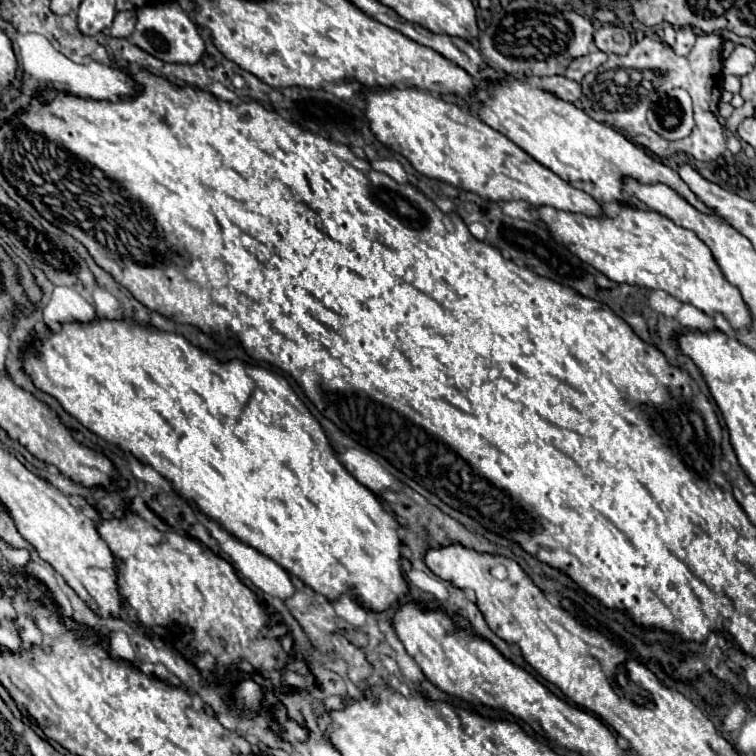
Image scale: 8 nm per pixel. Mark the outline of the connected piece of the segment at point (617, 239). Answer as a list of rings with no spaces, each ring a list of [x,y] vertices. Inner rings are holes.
[[[624,205],[620,209],[618,217],[586,217],[586,215],[574,215],[566,211],[554,211],[552,207],[540,207],[540,217],[546,221],[550,233],[558,243],[568,247],[574,255],[578,255],[584,263],[590,263],[598,271],[602,271],[608,279],[638,287],[650,287],[650,289],[662,289],[676,297],[682,303],[690,303],[696,309],[700,309],[706,315],[722,315],[734,331],[750,329],[754,325],[754,319],[738,291],[738,287],[730,285],[726,277],[722,275],[716,259],[712,259],[712,251],[704,241],[700,241],[692,231],[678,227],[668,217],[656,213],[656,211],[642,211],[630,205]]]

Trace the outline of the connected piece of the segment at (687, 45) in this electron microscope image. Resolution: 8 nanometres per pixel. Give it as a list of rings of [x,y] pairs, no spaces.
[[[682,27],[676,31],[676,43],[673,45],[673,50],[676,51],[676,55],[688,55],[690,49],[694,47],[694,31],[690,27]]]

